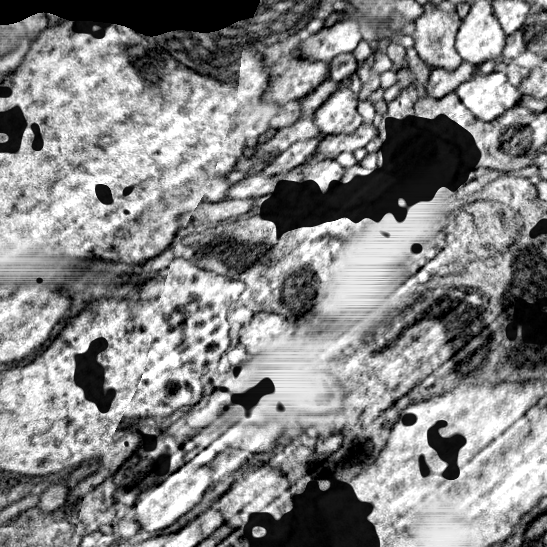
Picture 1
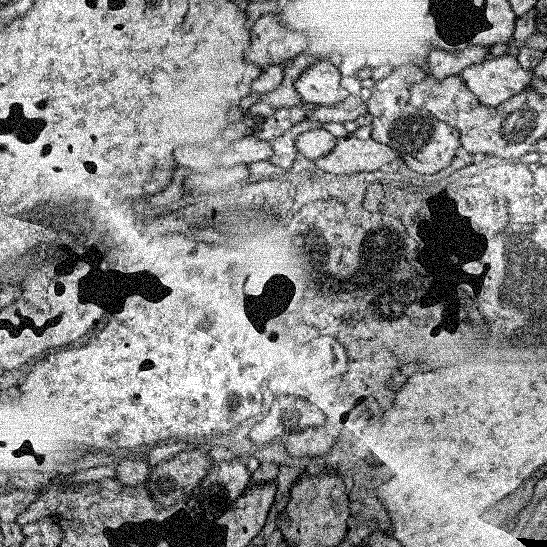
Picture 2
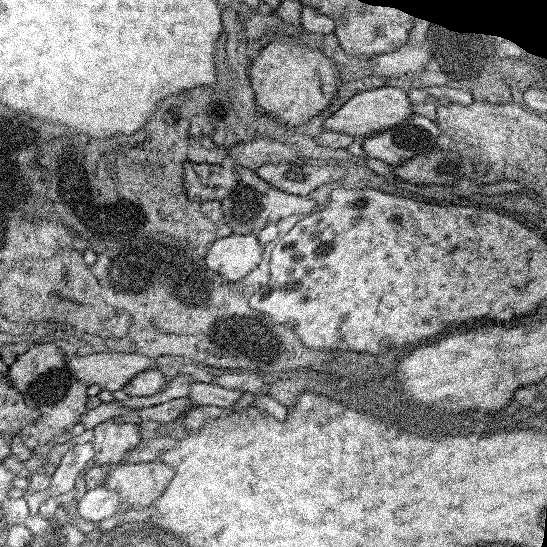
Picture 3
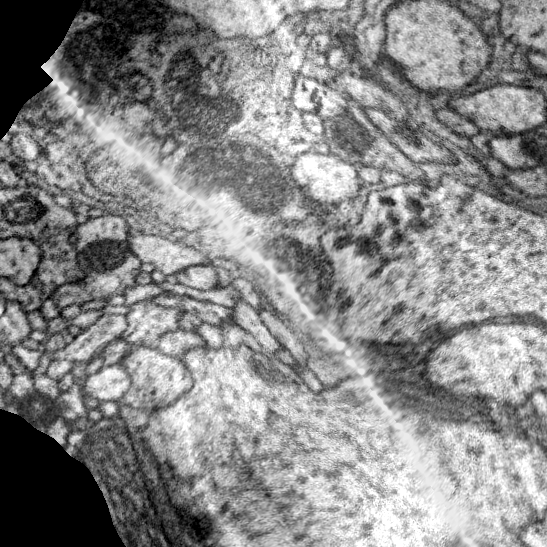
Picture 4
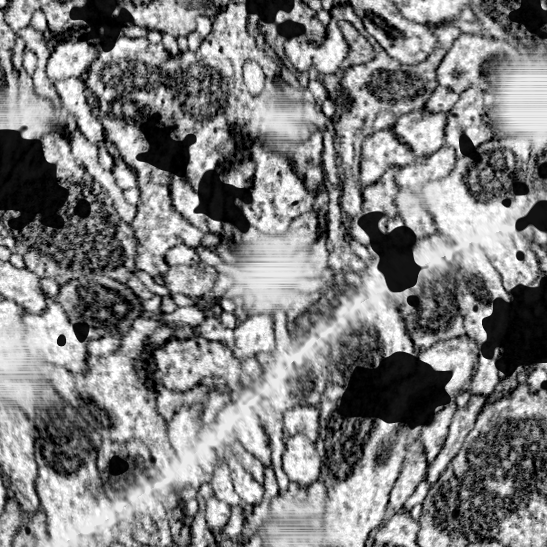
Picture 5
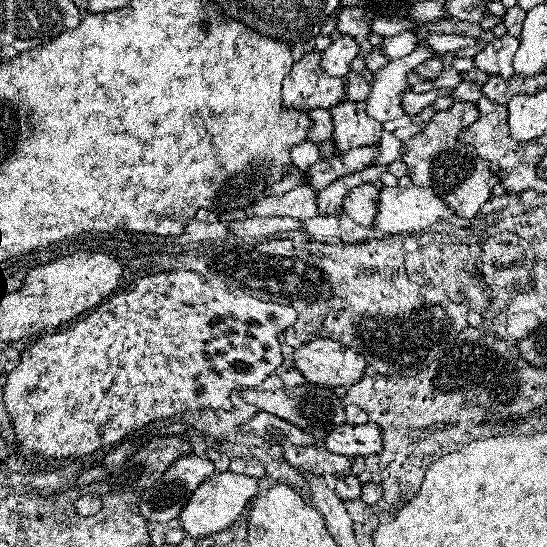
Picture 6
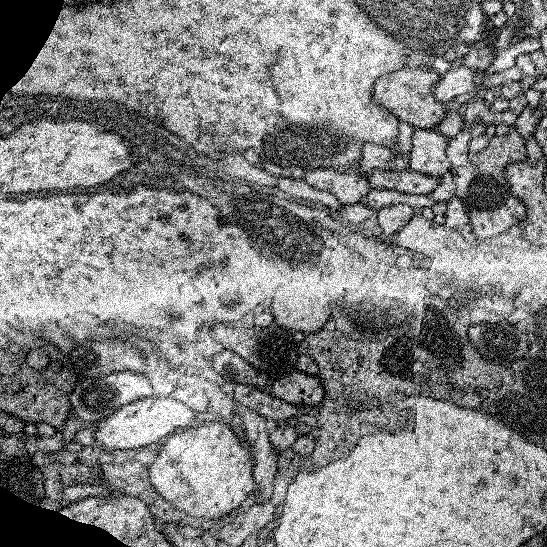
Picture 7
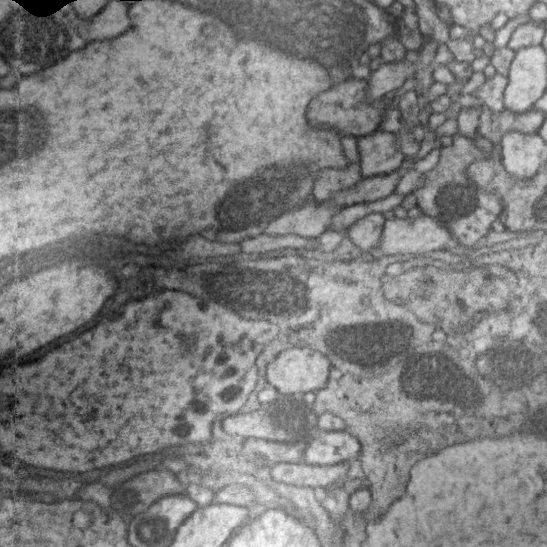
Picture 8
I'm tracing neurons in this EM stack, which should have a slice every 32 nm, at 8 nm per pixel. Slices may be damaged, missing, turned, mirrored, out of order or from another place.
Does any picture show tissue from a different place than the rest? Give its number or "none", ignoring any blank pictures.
5

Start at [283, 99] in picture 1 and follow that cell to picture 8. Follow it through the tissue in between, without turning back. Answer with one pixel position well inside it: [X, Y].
[345, 108]

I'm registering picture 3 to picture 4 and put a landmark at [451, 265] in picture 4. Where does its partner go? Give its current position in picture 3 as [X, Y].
[375, 275]

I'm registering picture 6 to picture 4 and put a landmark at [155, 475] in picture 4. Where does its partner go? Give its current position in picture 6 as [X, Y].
[258, 31]

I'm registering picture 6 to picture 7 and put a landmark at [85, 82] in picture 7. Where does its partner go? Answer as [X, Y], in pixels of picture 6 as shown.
[52, 225]

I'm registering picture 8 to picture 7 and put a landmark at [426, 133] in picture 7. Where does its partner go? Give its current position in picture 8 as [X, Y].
[368, 138]

